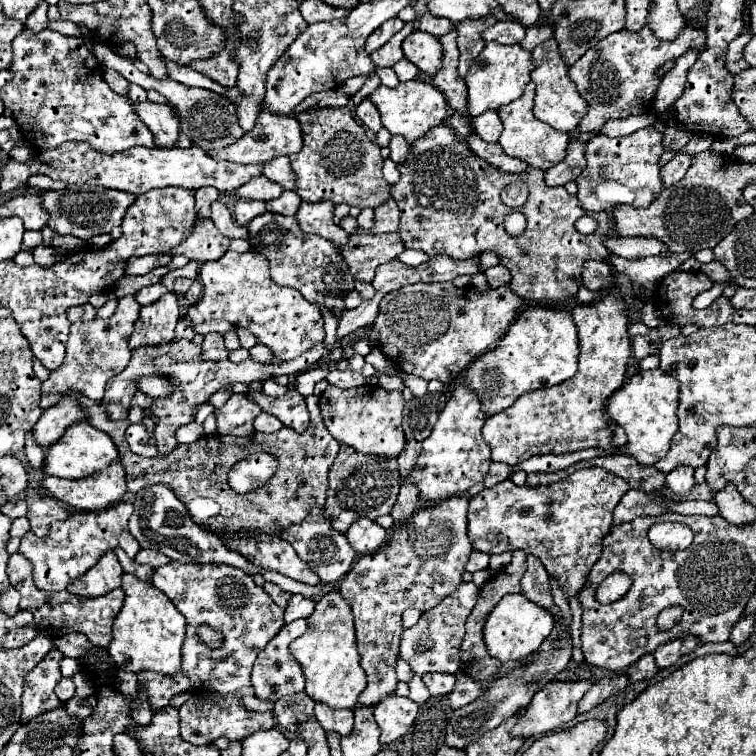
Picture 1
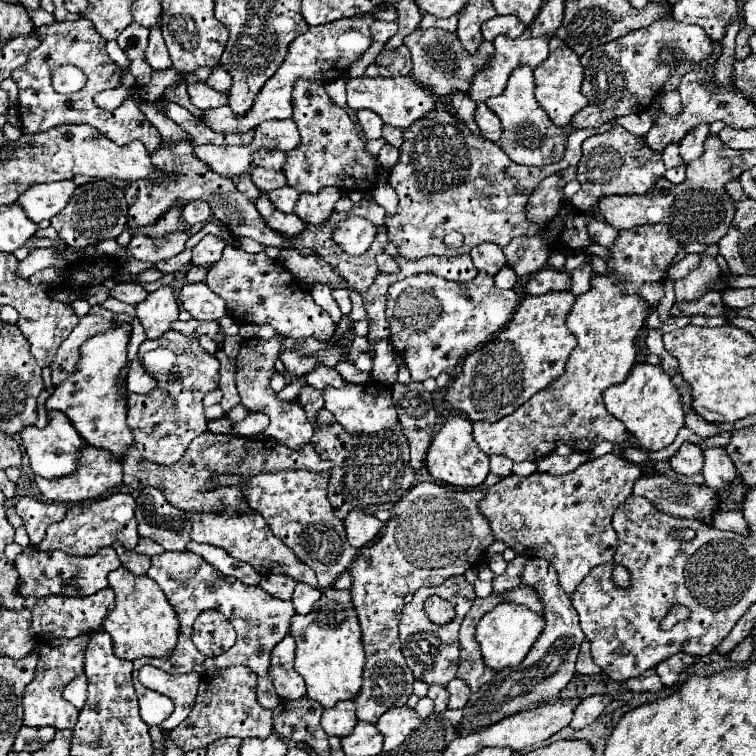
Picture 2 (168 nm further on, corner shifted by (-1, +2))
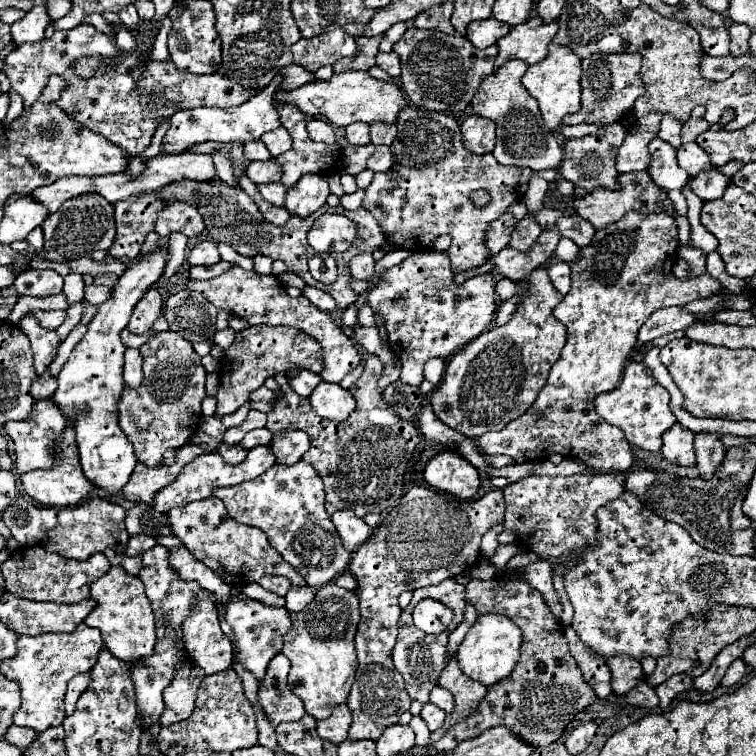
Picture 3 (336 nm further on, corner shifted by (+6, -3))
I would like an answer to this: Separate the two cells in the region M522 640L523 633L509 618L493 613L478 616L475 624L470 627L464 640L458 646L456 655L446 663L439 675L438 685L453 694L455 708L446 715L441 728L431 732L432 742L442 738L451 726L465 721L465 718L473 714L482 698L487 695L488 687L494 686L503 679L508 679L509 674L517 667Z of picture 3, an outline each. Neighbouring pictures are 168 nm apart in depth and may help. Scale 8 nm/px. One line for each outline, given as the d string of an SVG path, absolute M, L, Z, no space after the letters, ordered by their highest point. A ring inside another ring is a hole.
M493 613L479 615L457 648L459 667L468 678L473 678L484 686L494 686L501 680L508 679L517 667L522 640L523 633L509 618Z
M456 655L453 656L444 666L439 675L438 685L442 686L453 694L455 699L455 708L446 715L441 728L434 730L430 734L430 740L436 742L445 735L445 732L451 726L457 725L458 722L465 721L465 718L473 714L477 710L478 704L482 698L487 695L488 686L484 686L481 682L468 678L459 667Z

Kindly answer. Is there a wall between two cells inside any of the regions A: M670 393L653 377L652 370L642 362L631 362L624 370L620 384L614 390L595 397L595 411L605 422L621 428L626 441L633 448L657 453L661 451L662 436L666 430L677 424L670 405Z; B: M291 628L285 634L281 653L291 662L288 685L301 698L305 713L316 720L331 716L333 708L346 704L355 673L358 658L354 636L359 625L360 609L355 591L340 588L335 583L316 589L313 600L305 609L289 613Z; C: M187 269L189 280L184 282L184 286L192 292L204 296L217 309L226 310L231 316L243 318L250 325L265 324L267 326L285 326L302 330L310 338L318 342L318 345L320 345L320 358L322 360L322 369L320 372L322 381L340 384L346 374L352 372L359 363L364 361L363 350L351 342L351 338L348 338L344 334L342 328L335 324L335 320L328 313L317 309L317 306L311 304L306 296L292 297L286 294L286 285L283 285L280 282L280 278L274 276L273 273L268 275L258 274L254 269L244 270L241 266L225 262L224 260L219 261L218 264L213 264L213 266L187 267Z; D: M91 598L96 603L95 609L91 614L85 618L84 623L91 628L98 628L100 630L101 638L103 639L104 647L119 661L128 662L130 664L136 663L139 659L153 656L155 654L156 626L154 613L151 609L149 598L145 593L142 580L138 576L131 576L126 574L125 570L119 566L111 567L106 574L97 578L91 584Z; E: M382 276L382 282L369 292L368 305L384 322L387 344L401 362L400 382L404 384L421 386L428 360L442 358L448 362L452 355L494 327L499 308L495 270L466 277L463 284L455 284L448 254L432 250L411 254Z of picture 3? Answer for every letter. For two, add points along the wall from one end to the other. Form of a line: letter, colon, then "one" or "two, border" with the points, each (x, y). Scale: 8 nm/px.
A: one
B: one
C: two, border (233, 264), (211, 279), (189, 279)
D: one
E: one

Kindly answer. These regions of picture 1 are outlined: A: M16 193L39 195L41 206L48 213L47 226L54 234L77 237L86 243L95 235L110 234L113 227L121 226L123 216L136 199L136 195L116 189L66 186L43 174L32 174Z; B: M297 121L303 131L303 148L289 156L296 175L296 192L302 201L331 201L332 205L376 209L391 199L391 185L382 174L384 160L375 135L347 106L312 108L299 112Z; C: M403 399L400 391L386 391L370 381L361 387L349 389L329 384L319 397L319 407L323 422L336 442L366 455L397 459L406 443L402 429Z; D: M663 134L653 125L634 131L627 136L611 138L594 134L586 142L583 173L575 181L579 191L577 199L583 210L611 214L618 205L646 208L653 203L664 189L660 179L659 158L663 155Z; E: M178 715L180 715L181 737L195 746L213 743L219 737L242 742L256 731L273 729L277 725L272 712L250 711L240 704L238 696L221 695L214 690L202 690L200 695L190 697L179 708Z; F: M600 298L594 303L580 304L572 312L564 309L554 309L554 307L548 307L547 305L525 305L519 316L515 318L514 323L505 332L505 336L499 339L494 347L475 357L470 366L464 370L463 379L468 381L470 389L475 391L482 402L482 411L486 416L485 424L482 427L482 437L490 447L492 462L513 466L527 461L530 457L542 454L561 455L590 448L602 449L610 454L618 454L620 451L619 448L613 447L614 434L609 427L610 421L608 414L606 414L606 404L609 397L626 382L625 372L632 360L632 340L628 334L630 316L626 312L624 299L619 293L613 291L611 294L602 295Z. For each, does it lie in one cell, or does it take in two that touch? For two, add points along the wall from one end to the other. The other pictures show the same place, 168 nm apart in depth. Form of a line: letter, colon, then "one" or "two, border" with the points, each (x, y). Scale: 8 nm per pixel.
A: two, border (25, 184), (44, 189), (60, 189), (65, 187)
B: one
C: one
D: one
E: one
F: two, border (572, 312), (578, 345), (575, 374), (558, 384), (523, 393), (506, 409), (486, 417)

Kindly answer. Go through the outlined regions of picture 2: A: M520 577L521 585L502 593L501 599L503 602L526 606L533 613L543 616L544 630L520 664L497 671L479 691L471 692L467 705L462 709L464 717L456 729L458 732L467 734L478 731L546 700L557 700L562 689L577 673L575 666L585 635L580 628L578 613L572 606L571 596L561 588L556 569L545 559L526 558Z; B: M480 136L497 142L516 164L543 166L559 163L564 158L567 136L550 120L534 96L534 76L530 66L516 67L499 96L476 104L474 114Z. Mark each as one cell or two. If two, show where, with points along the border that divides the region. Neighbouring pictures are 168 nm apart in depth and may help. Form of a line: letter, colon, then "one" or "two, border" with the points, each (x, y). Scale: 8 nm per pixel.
A: two, border (521, 584), (527, 584), (536, 591), (542, 603), (543, 615)
B: two, border (485, 102), (499, 119), (501, 133), (497, 142)

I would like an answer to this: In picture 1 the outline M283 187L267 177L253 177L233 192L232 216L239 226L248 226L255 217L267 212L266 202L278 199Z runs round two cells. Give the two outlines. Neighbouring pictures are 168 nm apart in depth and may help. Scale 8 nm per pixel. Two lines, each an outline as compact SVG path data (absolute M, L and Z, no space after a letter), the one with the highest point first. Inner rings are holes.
M260 175L260 177L253 177L236 189L233 192L233 197L235 200L250 199L270 202L273 199L278 199L281 194L283 194L283 187Z
M239 199L232 206L232 216L239 226L248 226L255 217L267 212L266 202L261 200Z

